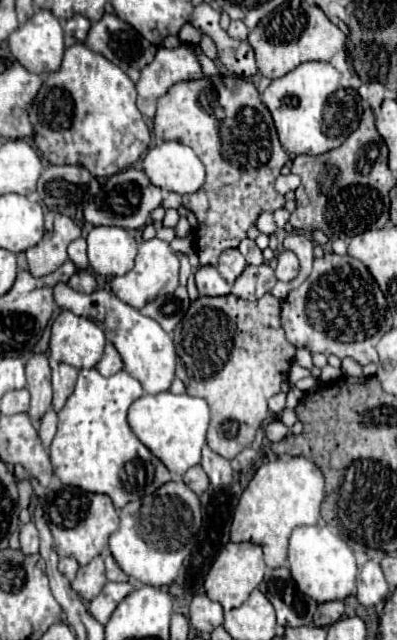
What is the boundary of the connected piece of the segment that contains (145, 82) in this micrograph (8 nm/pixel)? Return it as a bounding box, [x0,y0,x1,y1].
[136,44,202,118]

